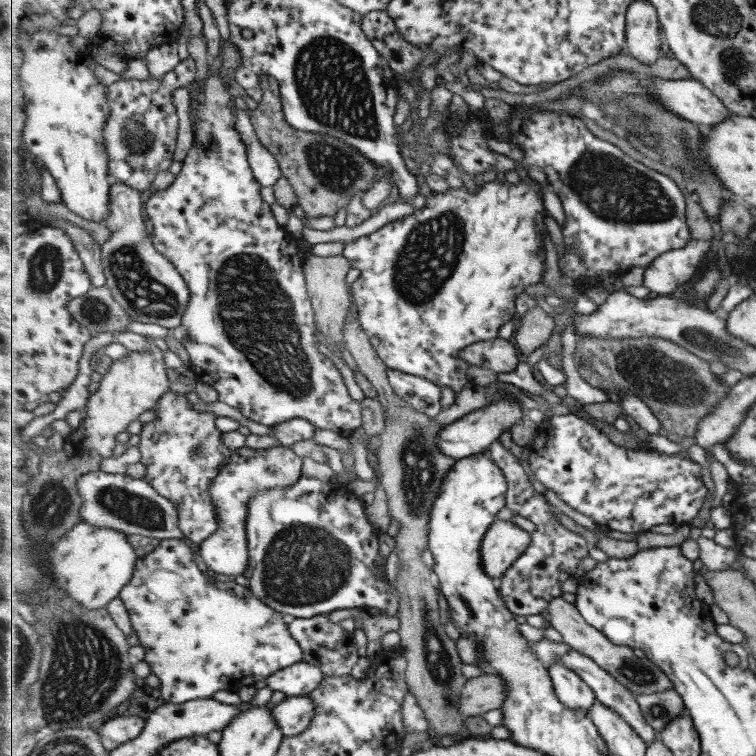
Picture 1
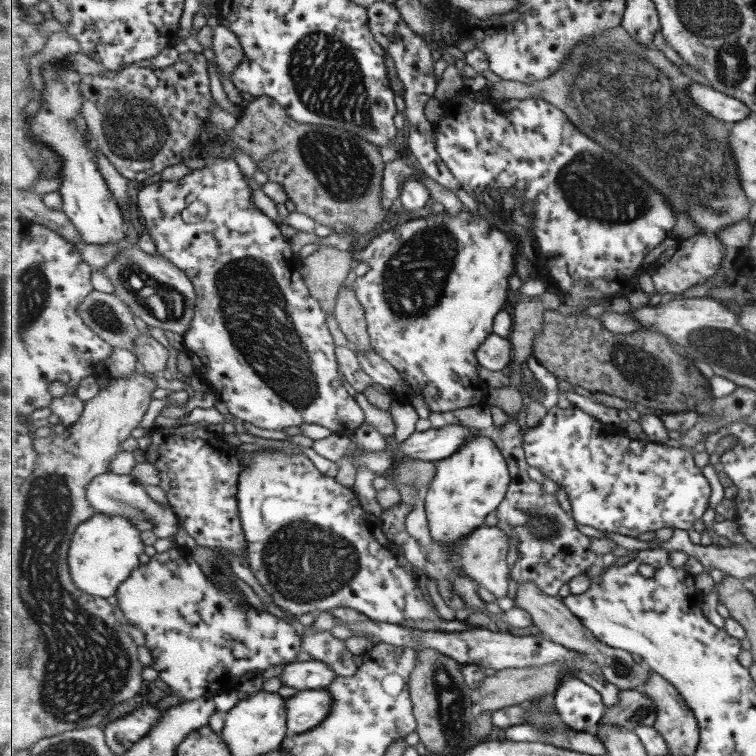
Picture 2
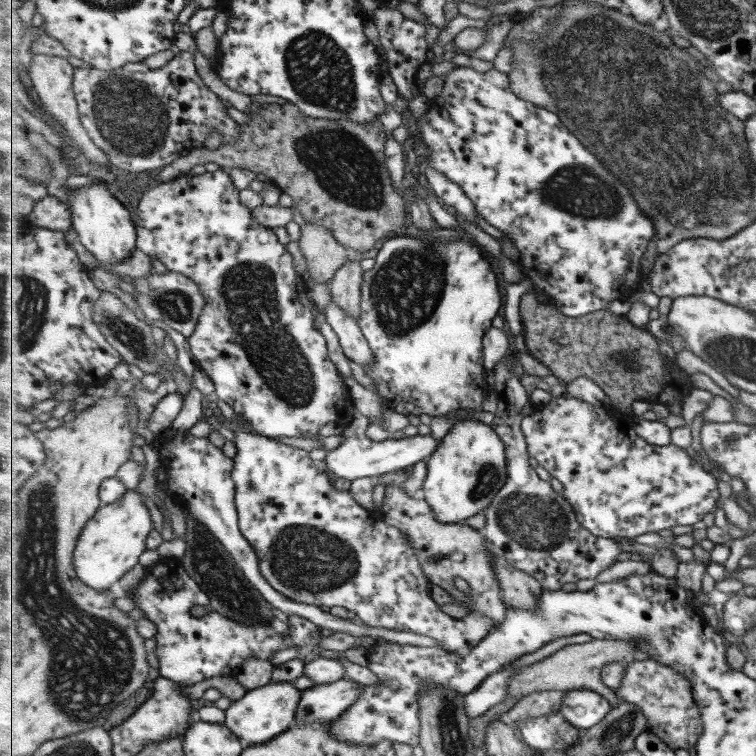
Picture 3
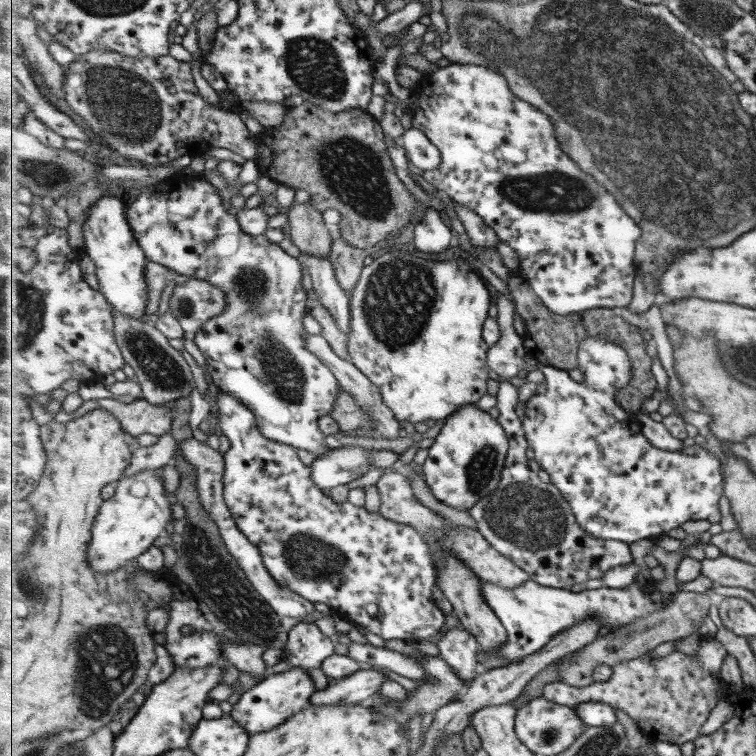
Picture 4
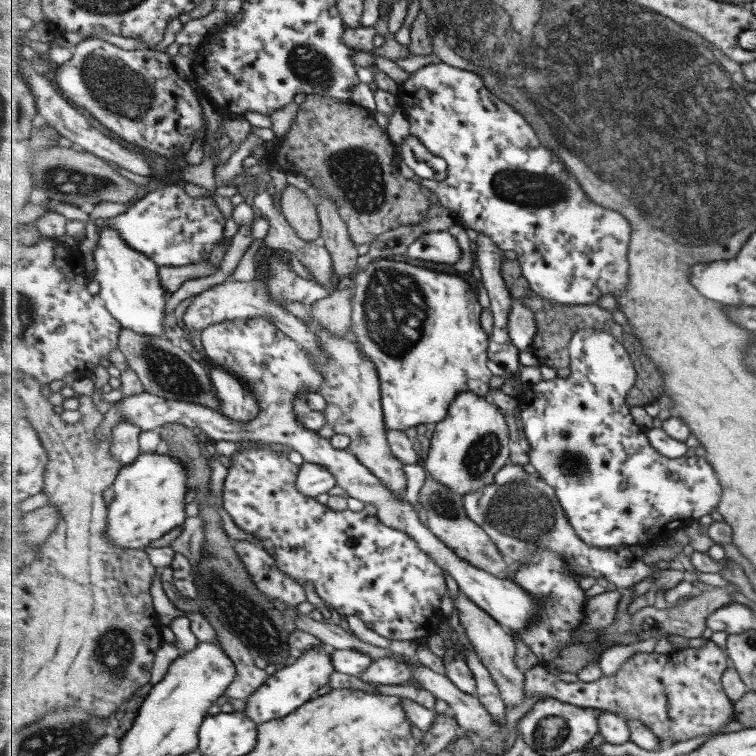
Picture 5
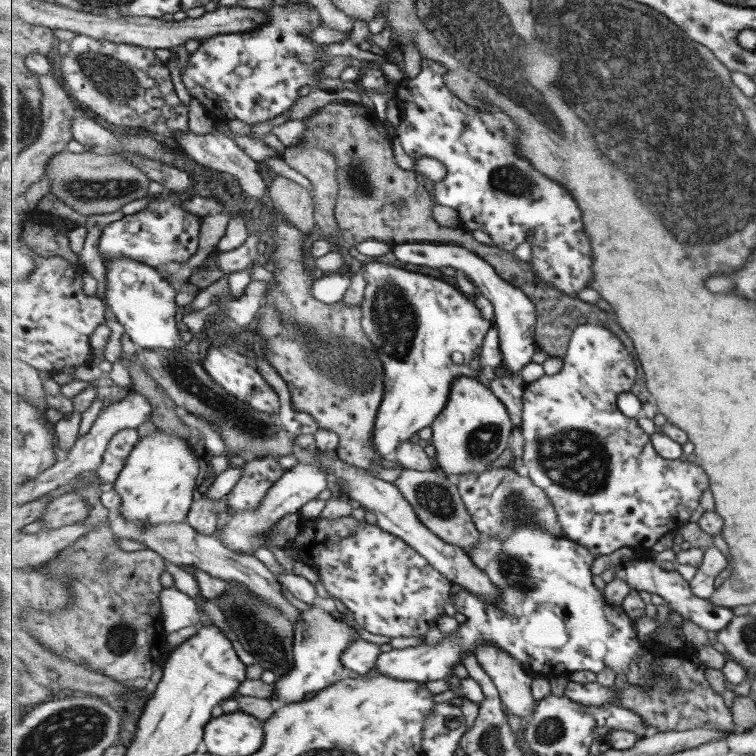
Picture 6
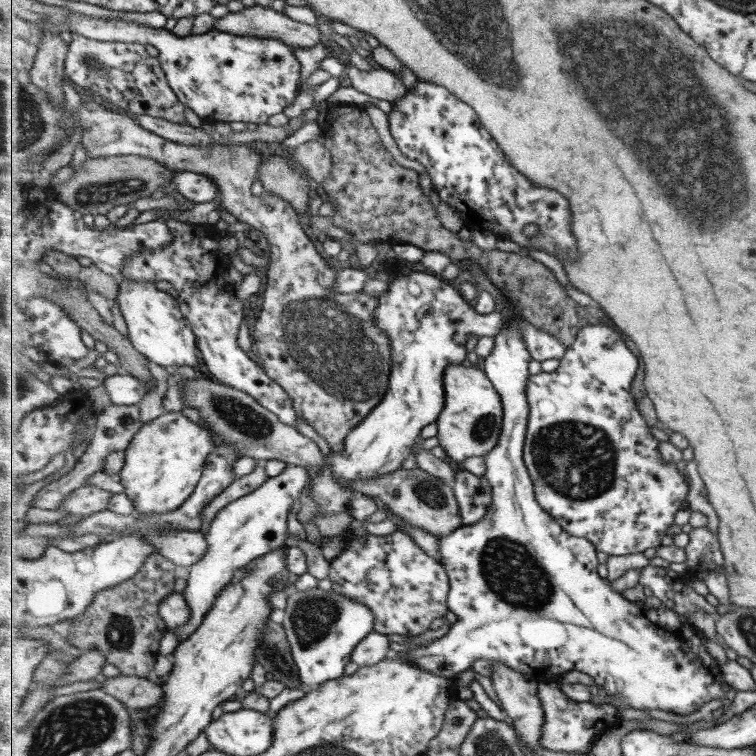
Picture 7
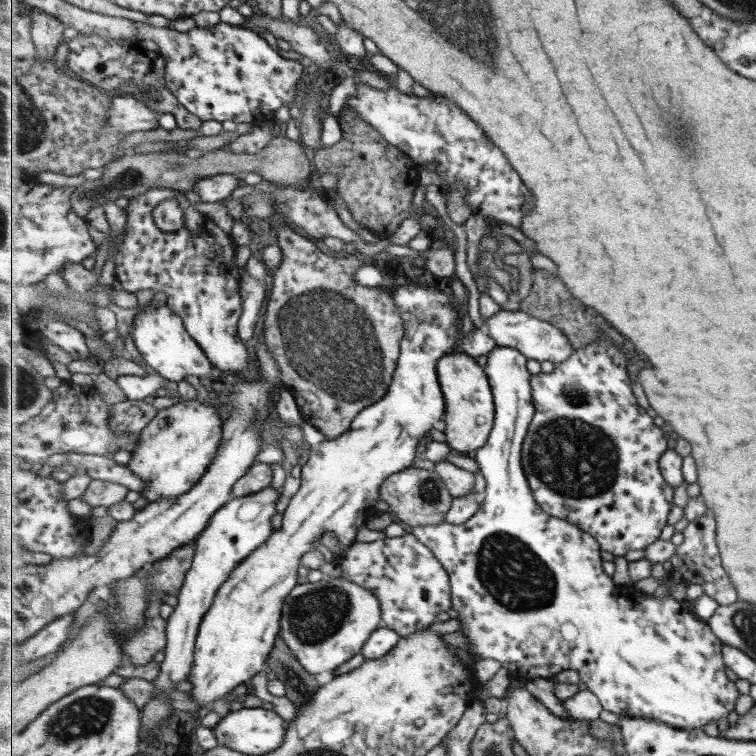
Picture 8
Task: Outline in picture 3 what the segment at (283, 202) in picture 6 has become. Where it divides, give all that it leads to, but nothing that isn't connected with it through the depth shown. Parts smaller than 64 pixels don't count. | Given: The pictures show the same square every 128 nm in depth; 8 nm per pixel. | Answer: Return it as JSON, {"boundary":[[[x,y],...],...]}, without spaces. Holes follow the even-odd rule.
{"boundary":[[[307,221],[301,225],[298,246],[306,259],[307,271],[316,282],[330,284],[336,271],[345,265],[347,252],[329,227]]]}

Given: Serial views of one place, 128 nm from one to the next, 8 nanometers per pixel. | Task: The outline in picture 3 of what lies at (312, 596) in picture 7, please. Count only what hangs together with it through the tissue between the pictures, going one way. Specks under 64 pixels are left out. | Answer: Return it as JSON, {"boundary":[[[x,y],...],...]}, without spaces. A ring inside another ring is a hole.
{"boundary":[[[277,682],[267,684],[261,688],[246,691],[246,694],[231,702],[226,710],[226,722],[241,740],[244,748],[268,743],[276,739],[277,735],[289,730],[296,724],[297,708],[300,706],[303,690],[299,690],[294,682]]]}

